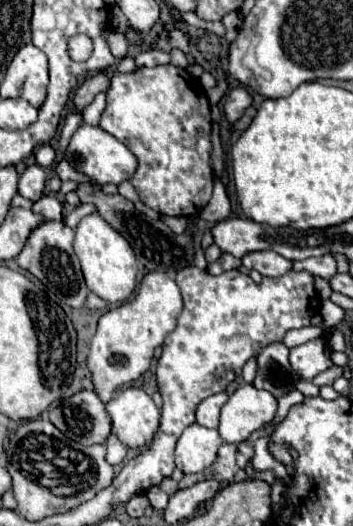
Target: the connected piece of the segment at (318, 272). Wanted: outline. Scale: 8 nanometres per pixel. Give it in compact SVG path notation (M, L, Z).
M331 254L319 256L319 258L305 258L305 260L295 260L293 270L307 270L313 276L321 276L329 280L337 272L337 262Z

